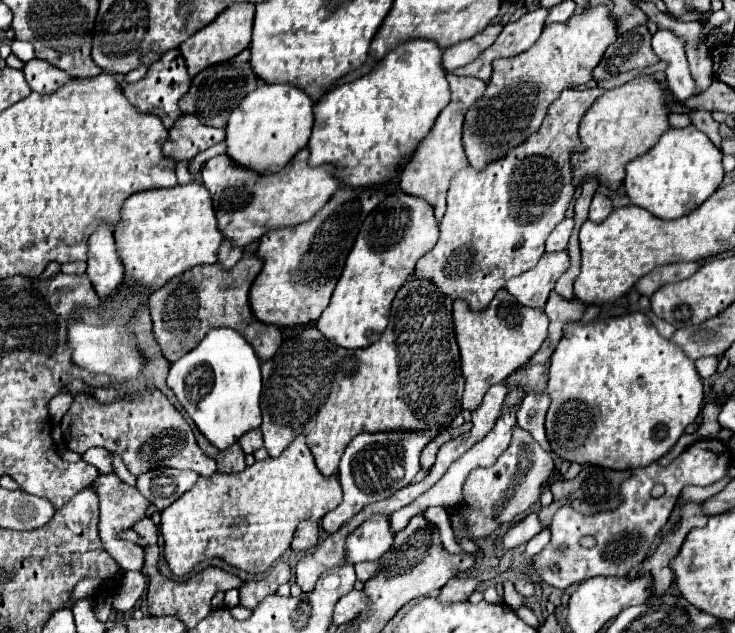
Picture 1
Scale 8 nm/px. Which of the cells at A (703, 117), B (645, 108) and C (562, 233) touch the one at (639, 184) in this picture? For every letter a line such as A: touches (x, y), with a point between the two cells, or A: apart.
A: touches (706, 135)
B: touches (642, 154)
C: apart

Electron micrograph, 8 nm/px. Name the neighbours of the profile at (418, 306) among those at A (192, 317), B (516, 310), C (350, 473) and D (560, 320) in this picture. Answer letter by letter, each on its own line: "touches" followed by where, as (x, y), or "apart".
A: touches (275, 353)
B: touches (459, 354)
C: touches (379, 431)
D: apart

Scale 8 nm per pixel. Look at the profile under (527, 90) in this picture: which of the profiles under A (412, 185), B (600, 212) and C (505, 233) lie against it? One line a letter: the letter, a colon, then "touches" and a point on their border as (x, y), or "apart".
A: touches (463, 123)
B: apart
C: touches (523, 141)

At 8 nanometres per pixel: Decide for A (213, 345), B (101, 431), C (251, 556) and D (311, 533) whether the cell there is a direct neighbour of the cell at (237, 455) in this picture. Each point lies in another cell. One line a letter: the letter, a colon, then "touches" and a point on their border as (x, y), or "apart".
A: touches (218, 447)
B: touches (206, 454)
C: touches (230, 472)
D: apart

